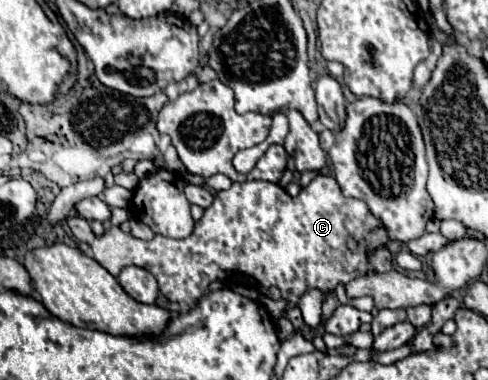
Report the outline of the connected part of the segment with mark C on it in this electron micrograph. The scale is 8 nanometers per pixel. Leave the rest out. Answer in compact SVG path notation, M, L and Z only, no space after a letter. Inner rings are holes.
M318 175L308 187L304 187L298 197L290 197L280 185L266 183L266 181L244 181L232 183L228 191L218 191L214 203L204 211L204 217L194 225L194 231L186 239L170 239L164 235L154 235L152 241L142 241L132 235L126 235L120 227L110 227L104 235L96 237L90 229L90 223L82 217L66 219L68 227L72 229L78 241L90 245L94 259L106 267L114 277L128 265L144 267L150 271L160 285L160 293L176 303L188 303L196 307L196 303L206 295L206 289L212 281L220 279L220 269L224 269L234 281L252 285L256 289L270 289L278 287L282 299L286 301L288 309L298 307L298 301L304 293L318 289L324 295L322 301L322 325L332 317L338 307L338 299L334 289L338 283L346 285L352 279L358 279L368 273L386 273L391 271L392 253L388 251L388 235L380 221L370 213L364 201L348 199L342 195L334 177Z

